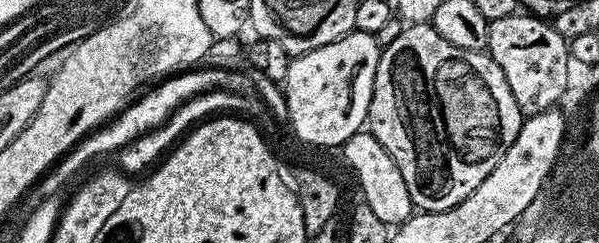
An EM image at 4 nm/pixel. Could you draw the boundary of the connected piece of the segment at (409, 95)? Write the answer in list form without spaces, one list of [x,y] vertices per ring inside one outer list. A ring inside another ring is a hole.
[[[414,22],[406,25],[399,32],[399,36],[395,36],[395,40],[391,40],[391,44],[387,44],[382,49],[381,59],[375,72],[367,130],[368,133],[375,136],[375,140],[379,140],[379,144],[383,144],[383,148],[391,156],[391,160],[395,160],[403,178],[403,184],[407,184],[407,192],[418,211],[446,210],[459,204],[467,196],[471,196],[471,192],[475,192],[475,188],[479,188],[479,184],[483,184],[483,180],[487,180],[487,176],[491,176],[491,168],[495,168],[495,164],[499,164],[499,160],[503,160],[507,148],[511,148],[515,136],[519,136],[522,121],[522,112],[517,107],[515,96],[511,96],[511,88],[503,76],[503,68],[499,68],[499,64],[495,64],[495,60],[489,57],[488,53],[480,50],[464,50],[443,40],[443,36],[439,36],[439,32],[435,32],[435,28],[429,22]]]

